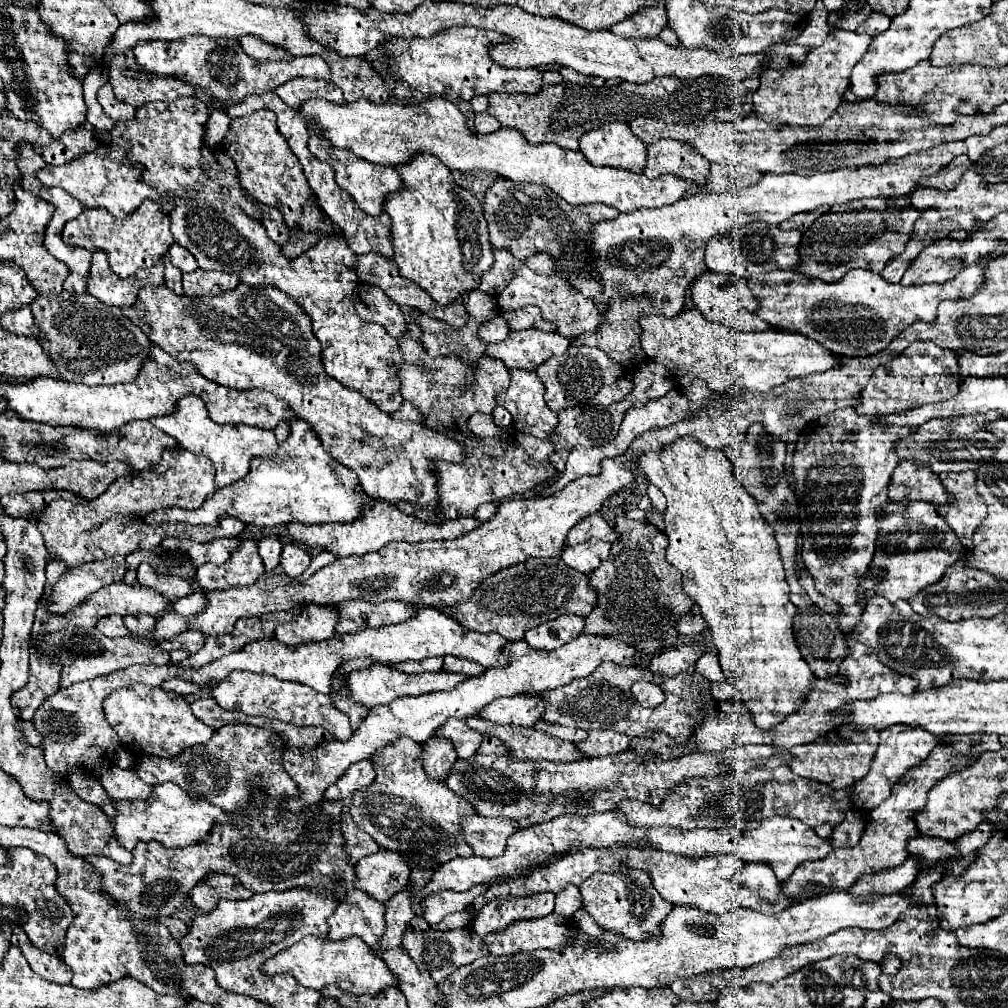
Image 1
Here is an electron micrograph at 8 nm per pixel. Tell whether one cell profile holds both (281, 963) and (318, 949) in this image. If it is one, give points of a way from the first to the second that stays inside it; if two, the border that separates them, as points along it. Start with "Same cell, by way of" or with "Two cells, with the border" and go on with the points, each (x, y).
Same cell, by way of (299, 959)

